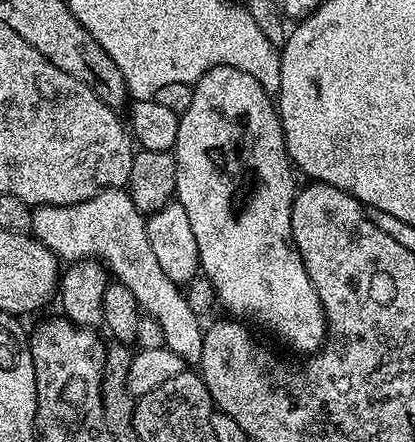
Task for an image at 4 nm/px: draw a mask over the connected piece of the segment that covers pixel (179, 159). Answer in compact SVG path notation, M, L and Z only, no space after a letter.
M215 67L210 69L193 86L194 101L186 113L179 115L178 141L174 148L176 157L176 193L175 202L186 209L186 217L190 217L190 229L194 229L194 241L198 241L198 257L201 272L212 282L215 298L225 307L229 316L240 321L253 319L260 327L272 327L272 331L284 343L289 343L296 351L315 353L324 345L324 337L328 334L328 322L324 319L324 306L306 273L306 265L302 265L302 257L292 239L292 202L296 200L298 183L292 180L293 164L288 158L288 149L284 146L284 124L280 121L280 112L273 96L267 95L250 77L250 73L242 73L242 69L233 67Z

